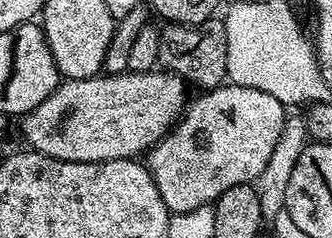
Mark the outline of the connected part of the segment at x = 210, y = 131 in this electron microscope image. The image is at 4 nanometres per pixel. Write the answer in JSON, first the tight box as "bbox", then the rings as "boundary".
{"bbox":[148,84,288,215],"boundary":[[[223,84],[197,96],[199,98],[187,105],[182,117],[158,145],[148,151],[150,174],[156,180],[156,188],[160,188],[160,196],[164,196],[164,204],[171,215],[192,212],[200,206],[213,204],[233,186],[257,183],[268,160],[272,160],[274,149],[282,140],[282,129],[288,117],[287,107],[280,100],[256,88]]]}

